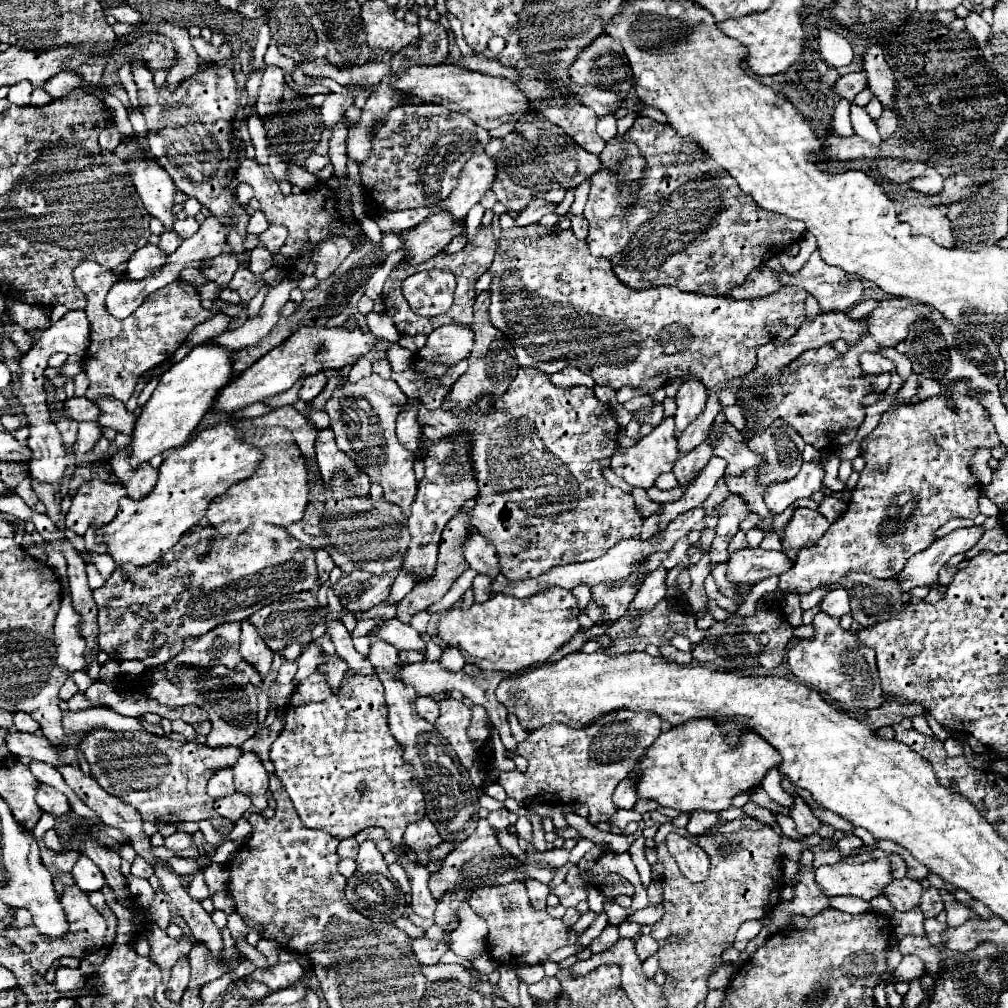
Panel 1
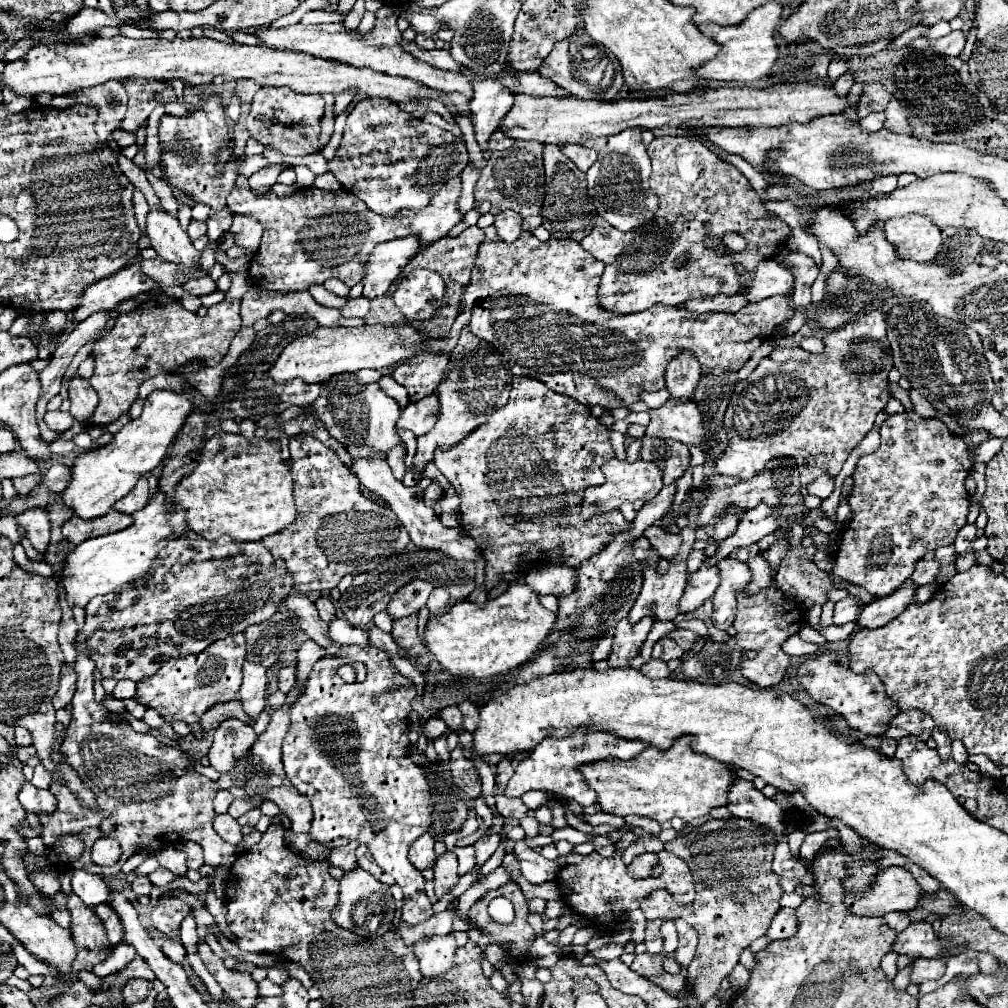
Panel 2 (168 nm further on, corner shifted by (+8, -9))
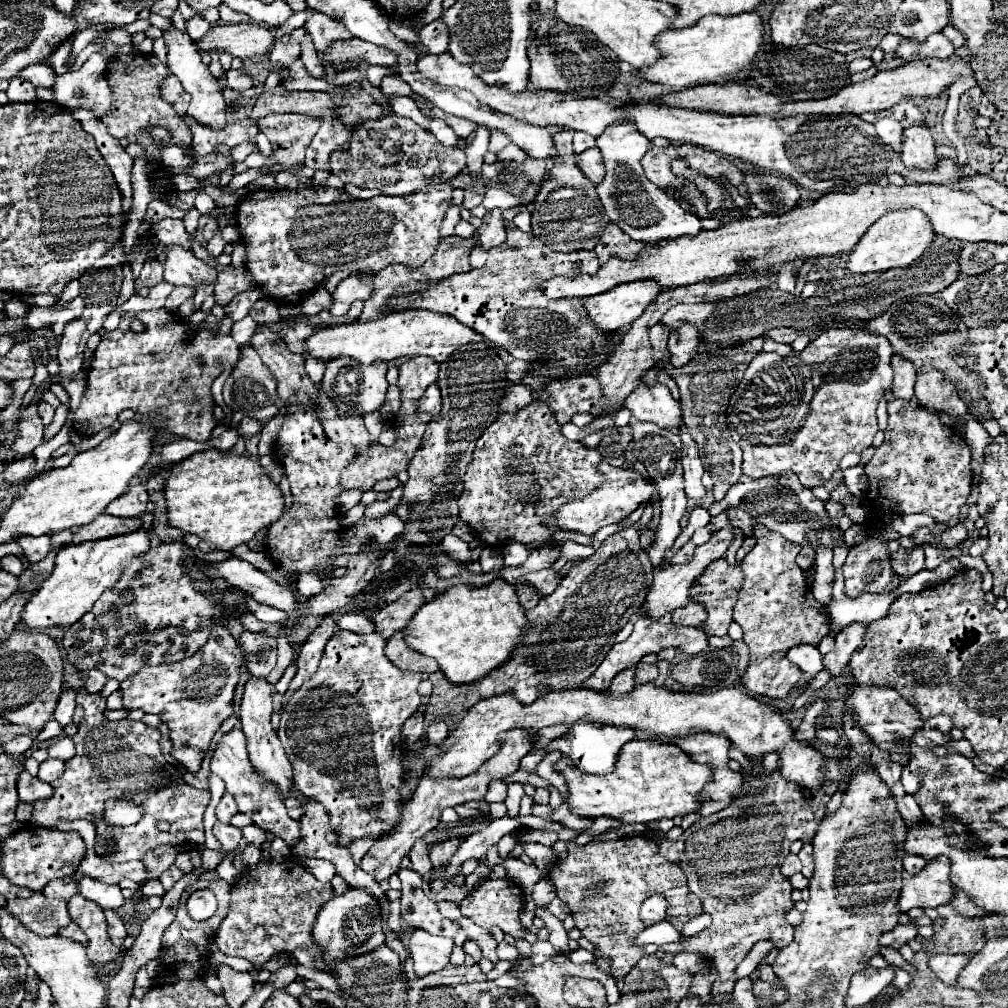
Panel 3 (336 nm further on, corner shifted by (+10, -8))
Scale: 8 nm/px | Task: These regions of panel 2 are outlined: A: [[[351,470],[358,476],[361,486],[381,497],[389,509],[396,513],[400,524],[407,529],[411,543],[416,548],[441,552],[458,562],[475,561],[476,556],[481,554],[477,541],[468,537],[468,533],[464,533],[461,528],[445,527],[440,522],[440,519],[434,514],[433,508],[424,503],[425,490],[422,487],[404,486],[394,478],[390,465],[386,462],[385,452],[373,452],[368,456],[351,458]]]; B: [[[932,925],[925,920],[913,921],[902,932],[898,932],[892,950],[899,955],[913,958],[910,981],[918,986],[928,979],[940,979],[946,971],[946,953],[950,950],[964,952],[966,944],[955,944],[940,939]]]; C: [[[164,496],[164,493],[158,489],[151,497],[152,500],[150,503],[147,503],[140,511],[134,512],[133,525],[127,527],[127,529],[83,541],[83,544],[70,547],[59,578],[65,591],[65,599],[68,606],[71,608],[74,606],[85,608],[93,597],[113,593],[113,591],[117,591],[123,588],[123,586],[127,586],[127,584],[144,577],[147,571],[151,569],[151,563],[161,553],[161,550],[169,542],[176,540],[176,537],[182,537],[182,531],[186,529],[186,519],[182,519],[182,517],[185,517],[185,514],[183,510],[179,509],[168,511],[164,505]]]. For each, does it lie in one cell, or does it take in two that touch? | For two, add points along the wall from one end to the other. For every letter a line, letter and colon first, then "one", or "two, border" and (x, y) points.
A: one
B: two, border (914, 959), (920, 956), (937, 956), (944, 960)
C: one

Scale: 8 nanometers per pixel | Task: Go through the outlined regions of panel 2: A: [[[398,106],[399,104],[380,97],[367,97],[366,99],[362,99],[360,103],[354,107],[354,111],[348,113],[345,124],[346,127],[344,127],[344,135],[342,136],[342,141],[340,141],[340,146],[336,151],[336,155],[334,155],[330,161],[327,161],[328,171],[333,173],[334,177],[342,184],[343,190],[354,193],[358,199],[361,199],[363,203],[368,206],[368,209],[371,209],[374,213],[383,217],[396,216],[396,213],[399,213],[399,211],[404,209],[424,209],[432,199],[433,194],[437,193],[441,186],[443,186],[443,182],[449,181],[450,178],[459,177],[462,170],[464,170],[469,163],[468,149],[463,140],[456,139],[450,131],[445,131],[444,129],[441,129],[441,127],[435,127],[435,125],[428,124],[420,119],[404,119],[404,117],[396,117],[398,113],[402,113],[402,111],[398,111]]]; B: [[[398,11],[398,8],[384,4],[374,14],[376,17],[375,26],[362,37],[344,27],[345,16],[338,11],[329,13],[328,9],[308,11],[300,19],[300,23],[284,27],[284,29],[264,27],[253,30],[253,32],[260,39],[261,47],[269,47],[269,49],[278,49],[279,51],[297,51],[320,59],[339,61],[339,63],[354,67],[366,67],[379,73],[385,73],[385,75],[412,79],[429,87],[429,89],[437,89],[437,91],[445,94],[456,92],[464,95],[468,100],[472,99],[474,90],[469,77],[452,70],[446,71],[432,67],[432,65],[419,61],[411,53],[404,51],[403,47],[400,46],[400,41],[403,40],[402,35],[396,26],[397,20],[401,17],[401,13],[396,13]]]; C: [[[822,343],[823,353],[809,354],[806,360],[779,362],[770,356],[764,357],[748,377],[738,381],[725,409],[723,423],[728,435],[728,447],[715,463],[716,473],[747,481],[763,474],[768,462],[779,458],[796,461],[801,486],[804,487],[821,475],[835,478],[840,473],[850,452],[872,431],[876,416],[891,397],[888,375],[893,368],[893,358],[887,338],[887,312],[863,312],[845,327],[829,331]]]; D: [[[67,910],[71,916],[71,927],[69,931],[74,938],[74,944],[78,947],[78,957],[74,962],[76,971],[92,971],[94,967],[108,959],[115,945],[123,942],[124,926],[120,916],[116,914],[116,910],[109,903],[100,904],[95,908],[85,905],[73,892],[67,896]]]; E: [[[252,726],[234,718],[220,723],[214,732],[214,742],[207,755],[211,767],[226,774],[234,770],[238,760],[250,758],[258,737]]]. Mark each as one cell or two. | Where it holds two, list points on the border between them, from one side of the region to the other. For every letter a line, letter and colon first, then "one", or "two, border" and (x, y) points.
A: one
B: two, border (342, 22), (321, 23), (301, 23)
C: one
D: two, border (94, 908), (93, 911), (103, 923), (106, 936), (113, 946)
E: one

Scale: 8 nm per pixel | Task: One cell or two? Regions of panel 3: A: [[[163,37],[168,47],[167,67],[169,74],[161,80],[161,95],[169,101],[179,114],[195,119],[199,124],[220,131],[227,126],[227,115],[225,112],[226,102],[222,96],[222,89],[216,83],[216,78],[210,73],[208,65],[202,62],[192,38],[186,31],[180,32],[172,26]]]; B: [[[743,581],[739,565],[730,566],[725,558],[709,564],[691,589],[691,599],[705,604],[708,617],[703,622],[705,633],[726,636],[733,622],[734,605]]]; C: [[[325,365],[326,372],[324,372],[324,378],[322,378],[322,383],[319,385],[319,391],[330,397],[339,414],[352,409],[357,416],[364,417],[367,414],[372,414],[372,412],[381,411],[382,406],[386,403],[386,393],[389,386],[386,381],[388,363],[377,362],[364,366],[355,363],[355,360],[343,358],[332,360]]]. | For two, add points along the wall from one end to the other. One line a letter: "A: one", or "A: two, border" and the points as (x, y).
A: two, border (170, 73), (179, 81), (182, 88), (190, 96), (186, 110), (187, 115)
B: one
C: one

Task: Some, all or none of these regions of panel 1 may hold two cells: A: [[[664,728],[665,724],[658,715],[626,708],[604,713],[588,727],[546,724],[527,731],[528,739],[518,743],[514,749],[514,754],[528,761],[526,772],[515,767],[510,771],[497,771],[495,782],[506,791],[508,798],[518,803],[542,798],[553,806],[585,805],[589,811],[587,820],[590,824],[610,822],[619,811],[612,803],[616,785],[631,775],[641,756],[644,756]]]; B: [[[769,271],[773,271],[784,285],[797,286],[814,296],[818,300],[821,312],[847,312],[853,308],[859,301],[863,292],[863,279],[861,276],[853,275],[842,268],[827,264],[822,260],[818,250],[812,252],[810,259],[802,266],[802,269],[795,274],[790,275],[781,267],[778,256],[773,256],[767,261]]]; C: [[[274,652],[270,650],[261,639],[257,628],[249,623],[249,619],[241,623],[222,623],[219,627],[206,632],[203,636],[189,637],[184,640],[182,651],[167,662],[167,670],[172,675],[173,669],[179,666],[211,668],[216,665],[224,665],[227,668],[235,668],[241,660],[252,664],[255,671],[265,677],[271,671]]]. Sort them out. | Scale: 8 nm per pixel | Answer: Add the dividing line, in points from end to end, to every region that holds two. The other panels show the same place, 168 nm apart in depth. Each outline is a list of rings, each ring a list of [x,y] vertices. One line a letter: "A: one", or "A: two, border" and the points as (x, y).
A: one
B: one
C: two, border (241, 623), (238, 650), (243, 659)

